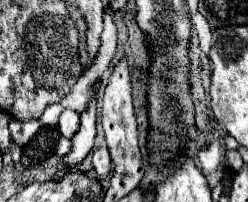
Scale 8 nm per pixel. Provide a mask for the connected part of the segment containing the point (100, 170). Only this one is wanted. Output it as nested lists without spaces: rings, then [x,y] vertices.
[[[100,147],[94,151],[92,155],[92,167],[94,167],[94,179],[102,181],[106,177],[110,177],[110,169],[112,169],[112,159],[106,147]]]

